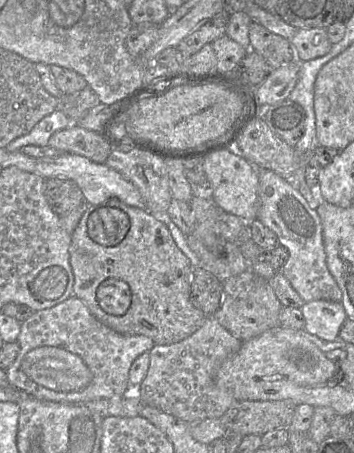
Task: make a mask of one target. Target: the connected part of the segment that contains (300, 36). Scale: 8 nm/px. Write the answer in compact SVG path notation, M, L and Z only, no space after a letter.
M324 28L297 29L290 40L300 62L309 61L326 55L332 48Z

